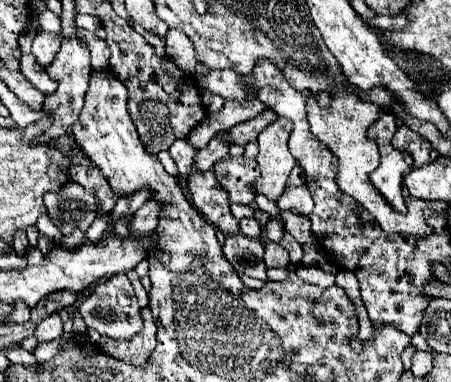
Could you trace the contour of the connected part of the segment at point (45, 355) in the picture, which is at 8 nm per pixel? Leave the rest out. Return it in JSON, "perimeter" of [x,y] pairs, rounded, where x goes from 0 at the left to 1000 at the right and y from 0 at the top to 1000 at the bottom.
{"perimeter":[[[142,859],[142,880],[133,890],[115,890],[106,901],[84,901],[75,911],[75,921],[71,921],[75,937],[80,937],[80,948],[106,948],[115,932],[124,932],[129,906],[133,906],[133,895],[142,895],[142,885],[151,885],[151,859]]]}

